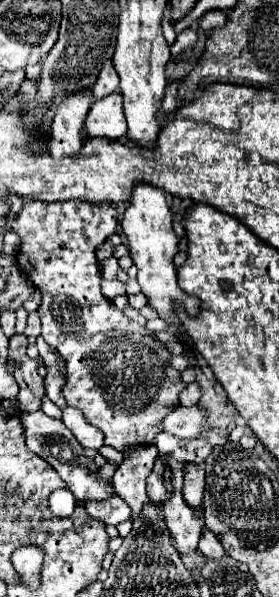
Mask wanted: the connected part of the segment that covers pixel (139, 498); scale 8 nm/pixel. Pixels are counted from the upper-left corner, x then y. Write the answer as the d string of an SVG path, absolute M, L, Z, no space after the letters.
M154 445L128 447L123 462L114 473L114 489L132 507L132 517L142 509L142 503L148 497L146 477L152 471L156 457L158 449Z

